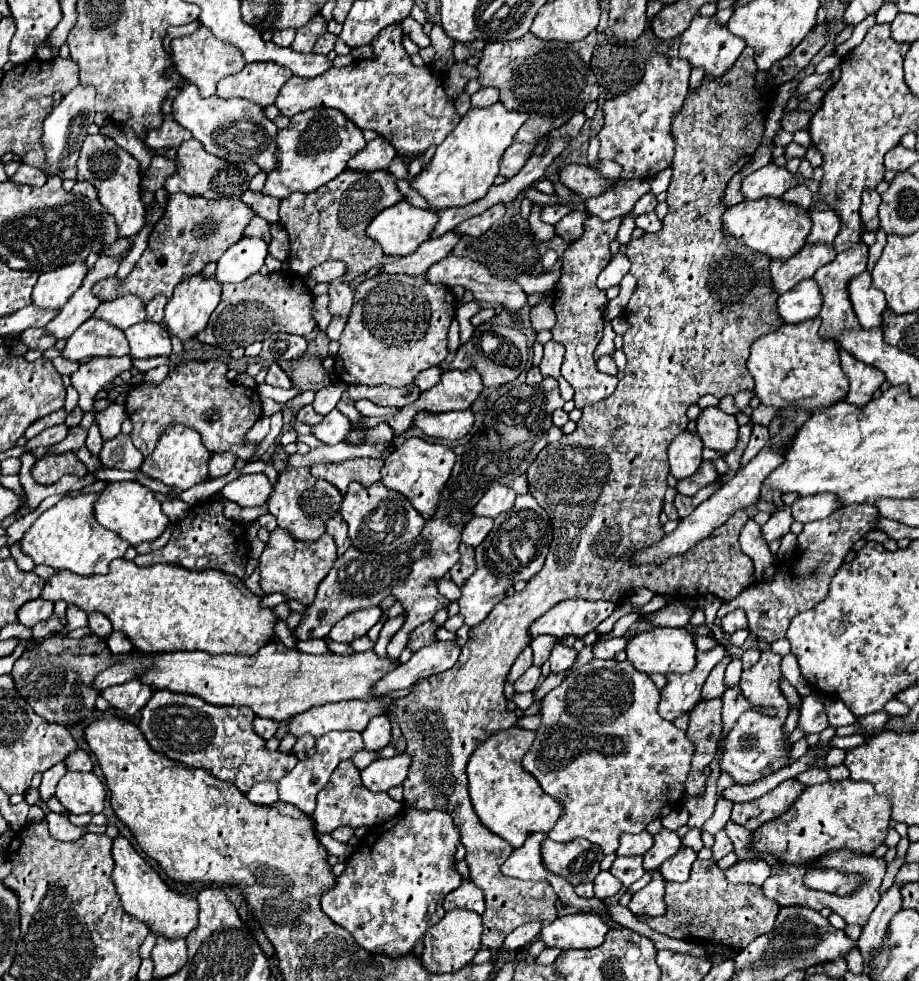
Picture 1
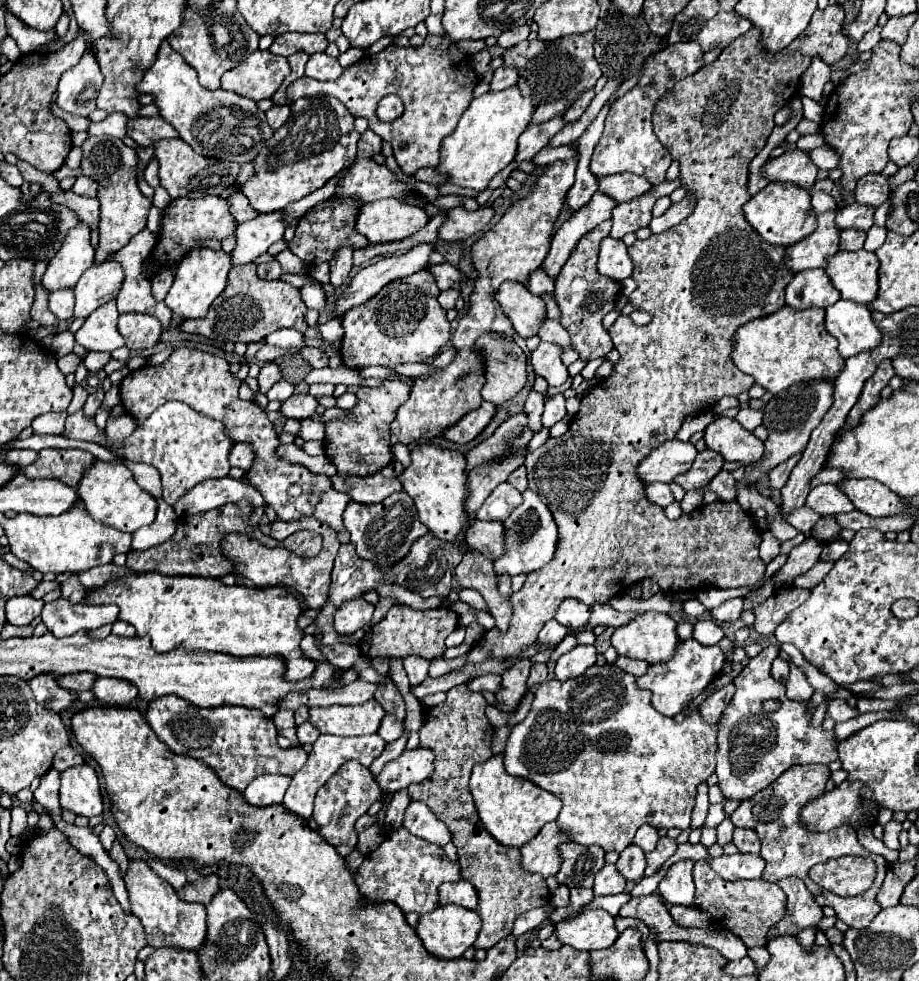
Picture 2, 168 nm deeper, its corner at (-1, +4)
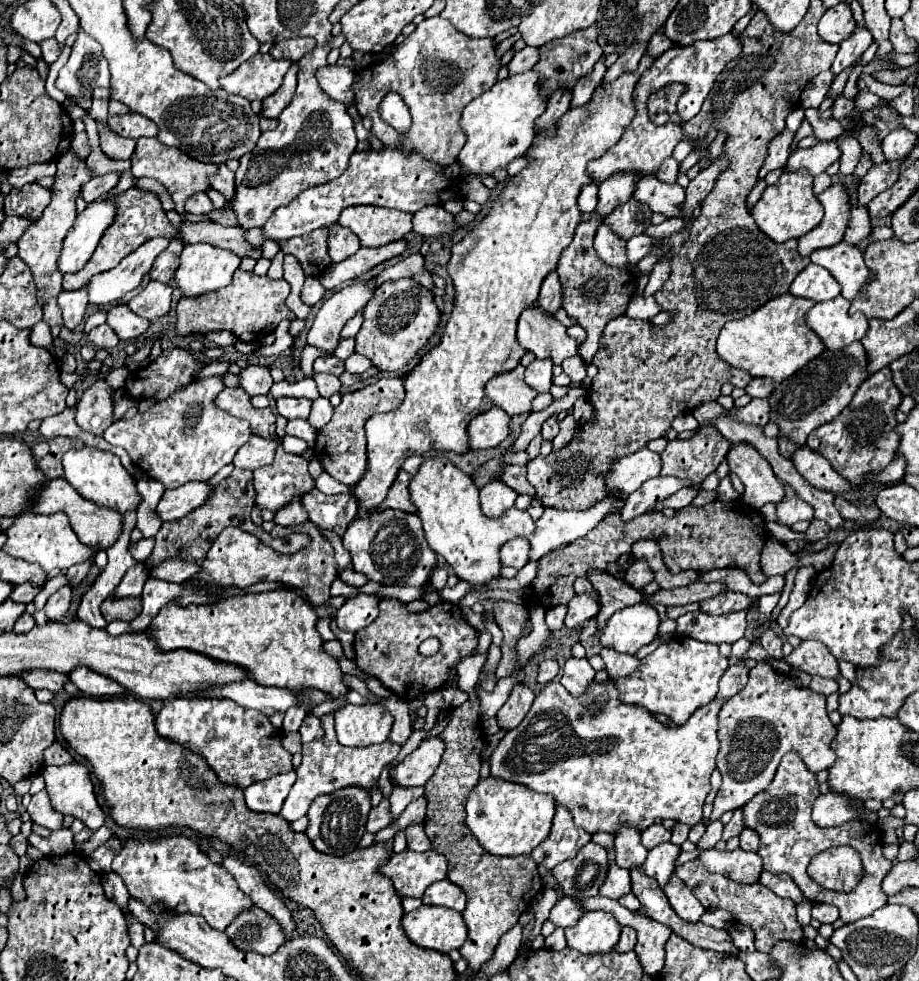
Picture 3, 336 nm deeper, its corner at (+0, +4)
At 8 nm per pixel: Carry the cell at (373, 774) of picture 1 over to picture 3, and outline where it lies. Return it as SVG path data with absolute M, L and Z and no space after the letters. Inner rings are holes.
M432 736L424 740L412 754L408 754L394 770L392 776L402 786L424 786L428 778L440 764L440 756L444 752L444 742L440 736Z

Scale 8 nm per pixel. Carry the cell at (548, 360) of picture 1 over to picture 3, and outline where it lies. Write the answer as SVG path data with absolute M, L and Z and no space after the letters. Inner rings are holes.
M534 360L526 368L526 384L536 392L548 392L552 384L552 360Z

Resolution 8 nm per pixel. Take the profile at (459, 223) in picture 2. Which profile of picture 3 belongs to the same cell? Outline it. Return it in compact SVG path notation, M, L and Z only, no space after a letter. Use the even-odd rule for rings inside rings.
M426 206L412 216L412 232L420 236L440 236L450 234L458 226L454 224L454 216L448 214L442 206Z

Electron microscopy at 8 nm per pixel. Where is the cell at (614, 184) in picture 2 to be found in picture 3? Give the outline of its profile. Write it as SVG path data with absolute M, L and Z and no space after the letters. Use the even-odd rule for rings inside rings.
M644 176L636 184L634 200L650 206L652 212L658 212L666 218L682 218L682 200L684 188L680 184L664 184L654 176Z

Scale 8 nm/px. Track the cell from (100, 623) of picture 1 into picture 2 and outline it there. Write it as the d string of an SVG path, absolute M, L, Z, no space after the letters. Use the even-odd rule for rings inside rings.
M59 598L51 604L45 604L41 620L55 636L67 636L79 630L95 630L103 624L113 624L117 620L117 614L119 608L115 604L87 606L71 604L69 600Z

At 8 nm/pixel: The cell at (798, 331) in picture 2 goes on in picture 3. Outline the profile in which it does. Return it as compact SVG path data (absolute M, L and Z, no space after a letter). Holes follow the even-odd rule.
M786 292L774 300L768 300L762 308L752 312L752 316L726 322L718 336L720 358L734 368L746 370L754 378L768 376L774 382L790 378L796 370L806 366L824 350L818 336L804 322L804 314L812 306L814 300L802 300Z

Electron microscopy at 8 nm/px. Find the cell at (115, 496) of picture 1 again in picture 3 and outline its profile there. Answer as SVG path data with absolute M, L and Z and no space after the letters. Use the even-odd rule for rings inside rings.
M82 446L72 452L66 452L62 456L62 466L64 466L64 480L68 480L84 498L96 502L98 506L108 506L118 510L120 514L126 514L132 508L138 508L140 496L136 492L136 484L132 476L124 470L120 464L120 458L114 456L112 452L92 448L92 446Z

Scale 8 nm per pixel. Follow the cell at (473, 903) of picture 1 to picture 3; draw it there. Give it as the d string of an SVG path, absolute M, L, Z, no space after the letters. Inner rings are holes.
M450 880L434 882L430 888L426 888L422 896L424 904L434 904L434 906L446 906L456 912L462 912L466 908L466 894L460 886L452 884Z

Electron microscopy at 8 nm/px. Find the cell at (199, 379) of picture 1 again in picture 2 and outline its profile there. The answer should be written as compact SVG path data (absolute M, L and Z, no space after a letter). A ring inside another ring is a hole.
M177 348L163 364L143 366L135 372L129 372L129 376L121 382L121 402L125 412L131 414L137 424L147 420L147 416L169 400L187 402L189 408L201 412L203 416L223 422L233 442L247 442L255 448L255 460L247 472L247 480L261 490L265 502L275 508L279 520L301 520L305 516L313 516L319 496L333 488L331 480L323 474L313 474L299 464L289 464L277 458L275 450L279 446L279 438L273 424L253 400L241 400L237 396L239 386L241 380L231 374L225 358L195 348ZM295 484L301 486L299 498L289 496L289 488Z

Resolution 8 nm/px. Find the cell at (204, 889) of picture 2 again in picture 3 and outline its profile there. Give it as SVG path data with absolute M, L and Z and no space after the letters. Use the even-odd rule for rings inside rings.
M164 834L164 836L156 836L156 838L148 838L148 840L138 840L138 838L130 838L122 844L120 852L114 856L112 860L112 872L116 872L118 876L122 876L128 892L132 898L144 902L146 906L158 904L160 908L172 912L172 914L196 914L196 916L204 916L204 920L214 928L214 930L226 930L230 922L234 922L234 918L238 914L242 914L242 910L252 908L252 900L250 896L246 896L236 880L226 872L224 866L212 864L208 860L208 856L198 848L198 844L182 834Z

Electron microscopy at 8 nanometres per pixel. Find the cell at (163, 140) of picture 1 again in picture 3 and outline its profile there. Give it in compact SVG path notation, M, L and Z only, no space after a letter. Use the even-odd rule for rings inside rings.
M122 114L122 116L108 116L108 126L126 138L142 138L142 136L156 136L158 128L146 116L140 114Z

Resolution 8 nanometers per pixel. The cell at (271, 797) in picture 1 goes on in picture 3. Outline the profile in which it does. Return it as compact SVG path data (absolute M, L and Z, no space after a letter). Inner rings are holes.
M294 770L276 774L270 780L256 782L244 790L246 794L246 804L254 812L266 812L266 814L278 814L282 808L282 802L286 800L292 784L296 780Z

